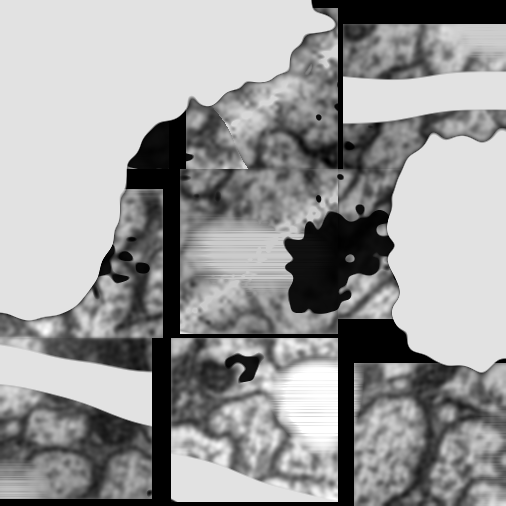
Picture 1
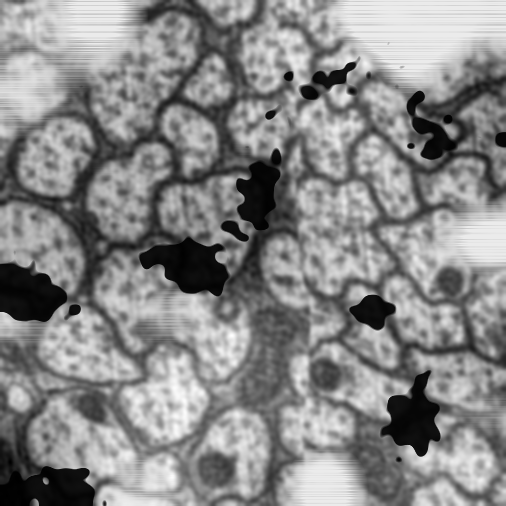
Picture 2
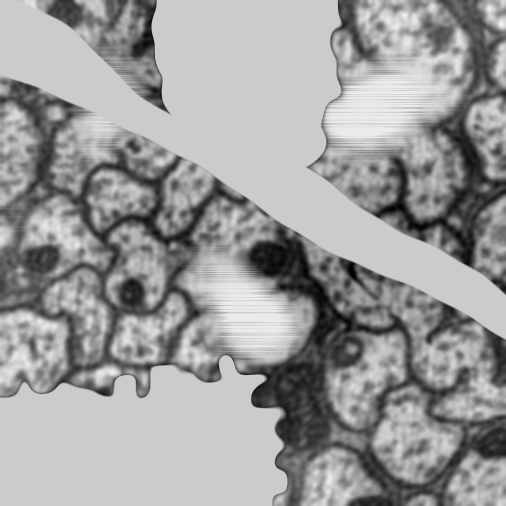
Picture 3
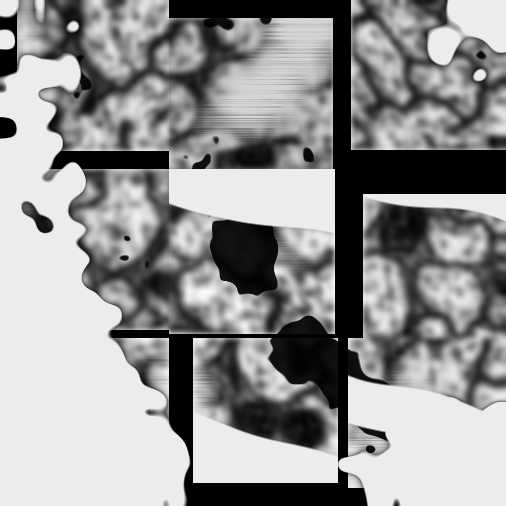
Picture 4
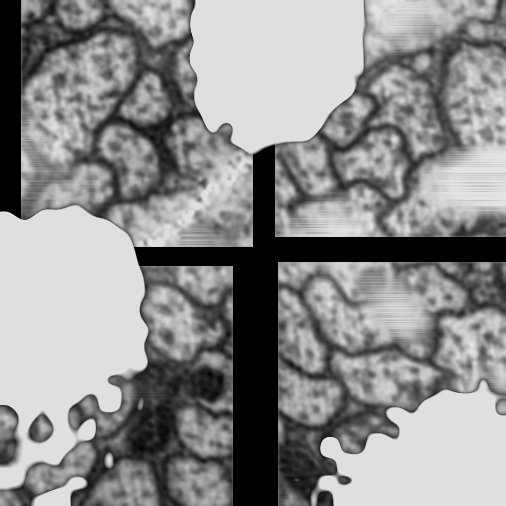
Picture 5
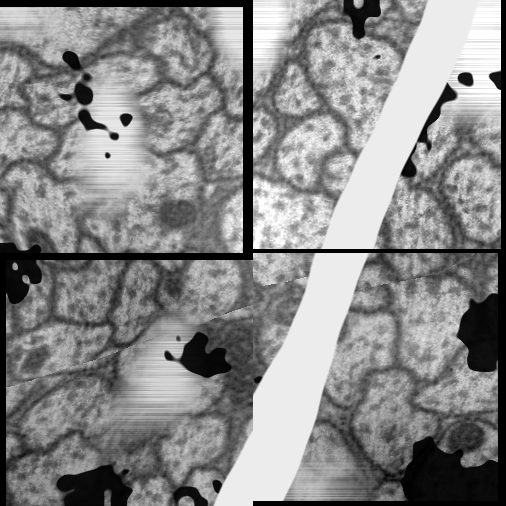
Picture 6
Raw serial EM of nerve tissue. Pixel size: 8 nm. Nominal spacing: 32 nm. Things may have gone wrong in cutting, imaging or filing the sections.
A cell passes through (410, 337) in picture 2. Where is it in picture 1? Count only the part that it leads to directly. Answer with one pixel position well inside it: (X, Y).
(319, 455)

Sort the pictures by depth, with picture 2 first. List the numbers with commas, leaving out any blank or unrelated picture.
2, 5, 6, 4, 3, 1

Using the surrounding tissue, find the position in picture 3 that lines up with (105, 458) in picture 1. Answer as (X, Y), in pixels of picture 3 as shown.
(297, 466)

